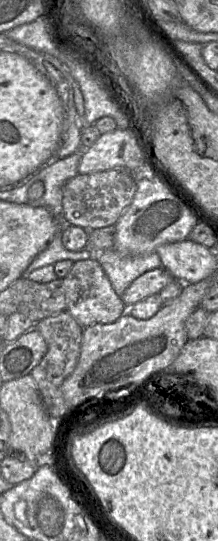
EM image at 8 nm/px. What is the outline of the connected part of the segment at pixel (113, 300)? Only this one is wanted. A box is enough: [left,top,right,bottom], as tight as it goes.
[63,260,127,327]

